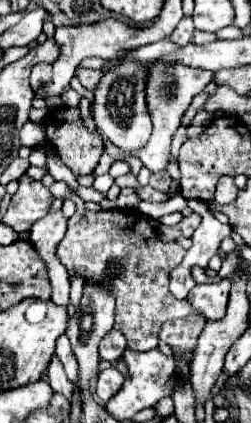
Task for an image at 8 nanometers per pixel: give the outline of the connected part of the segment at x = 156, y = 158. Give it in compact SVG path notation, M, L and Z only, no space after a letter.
M154 65L150 69L148 77L148 87L146 87L146 99L148 99L148 109L150 117L154 123L152 135L144 149L136 153L136 157L150 169L150 171L164 171L168 165L168 155L170 155L170 141L174 131L180 127L180 119L192 99L212 81L214 73L212 71L200 71L200 69L188 69L184 65L176 67L166 67L166 65Z

